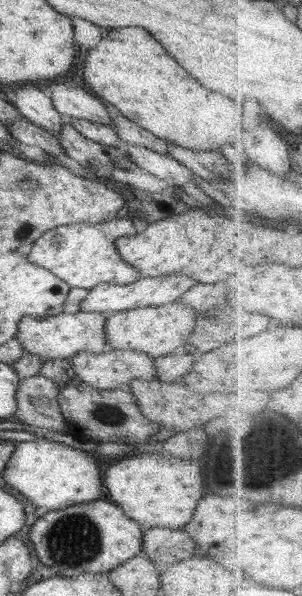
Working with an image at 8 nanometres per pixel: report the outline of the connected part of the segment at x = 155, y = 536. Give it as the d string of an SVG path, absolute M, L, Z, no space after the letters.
M152 528L142 537L143 553L161 568L198 554L194 538L181 528Z

